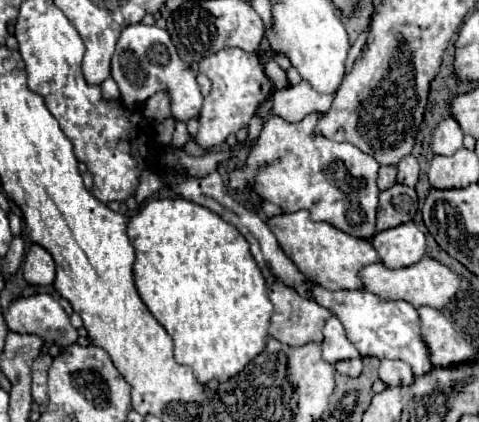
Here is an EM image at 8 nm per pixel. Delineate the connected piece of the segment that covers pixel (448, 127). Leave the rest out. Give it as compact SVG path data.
M445 118L439 122L433 136L433 152L441 156L451 156L463 146L463 132L453 118Z

